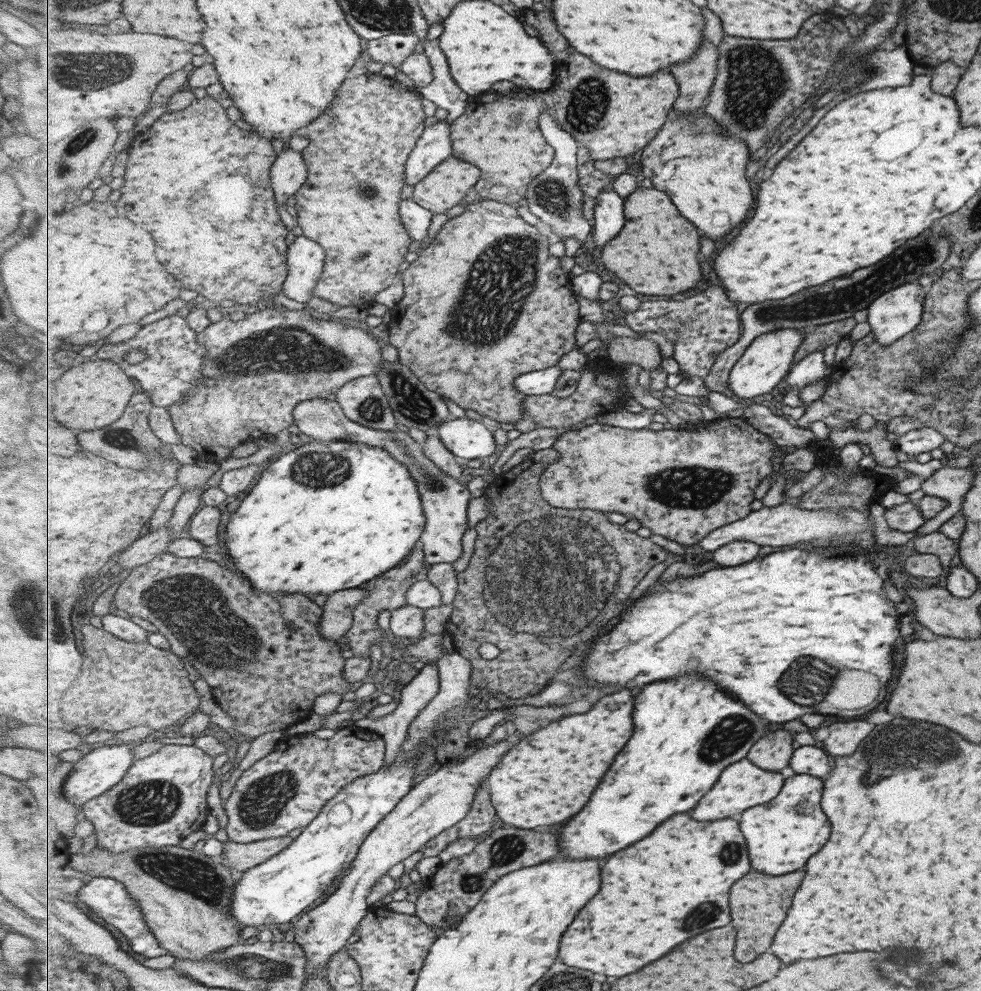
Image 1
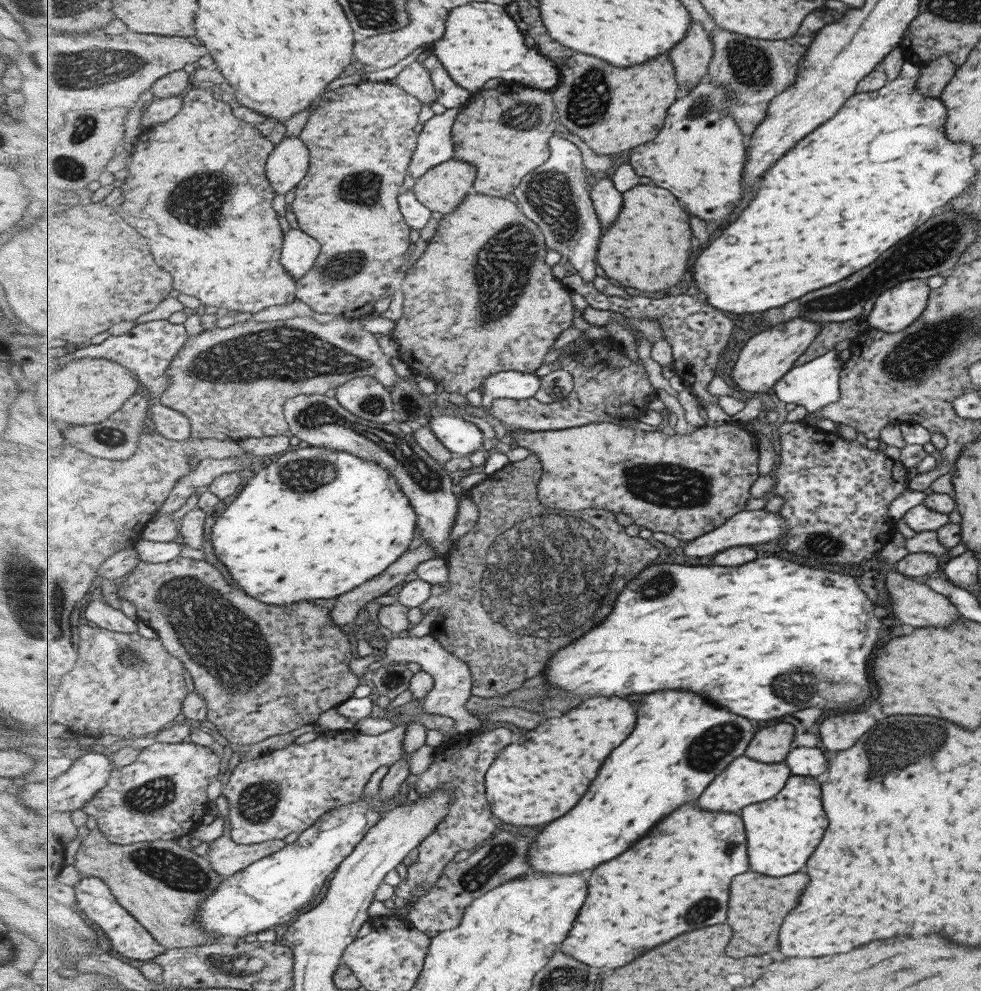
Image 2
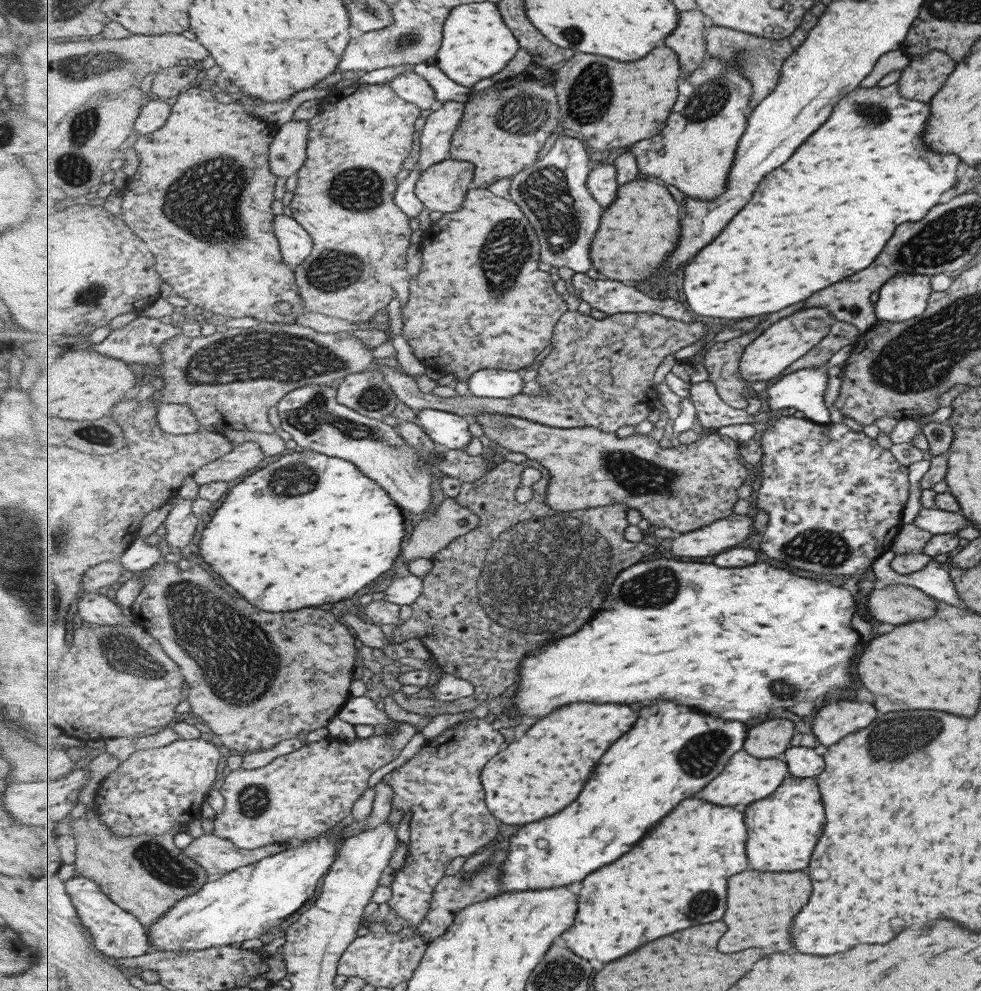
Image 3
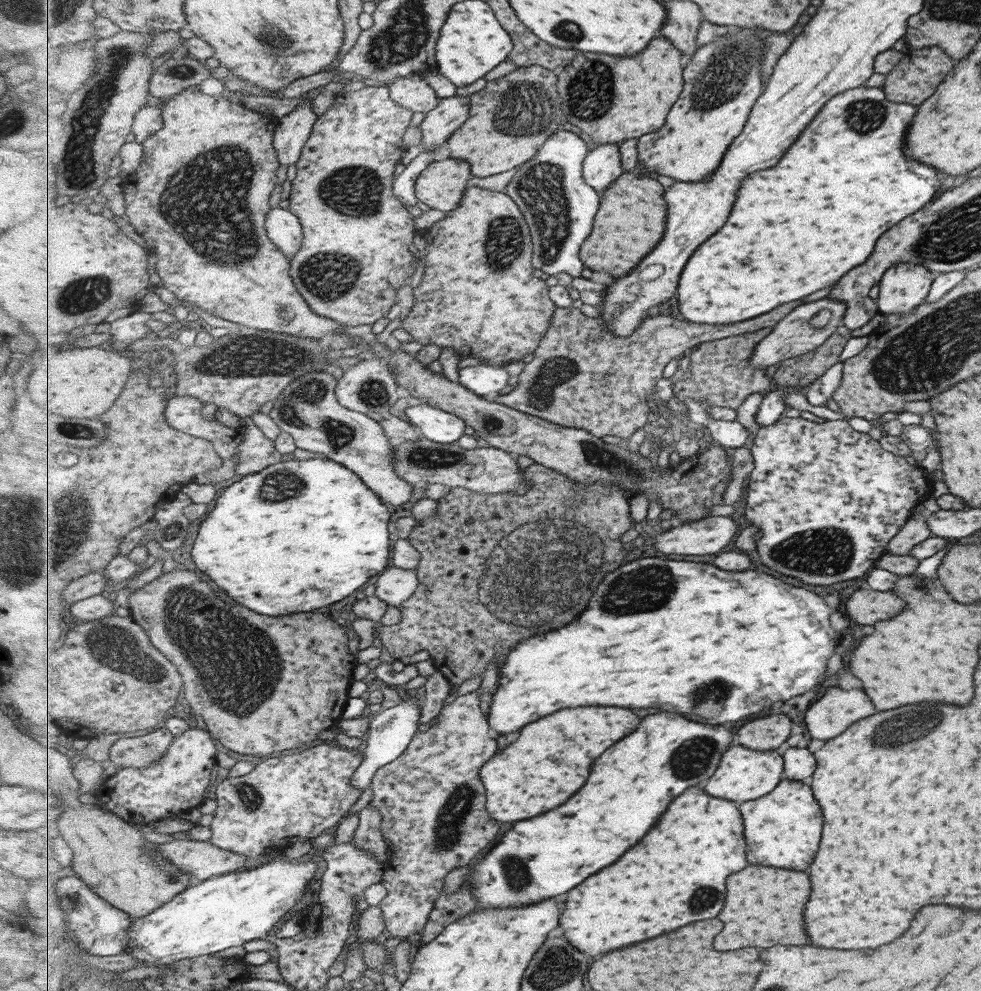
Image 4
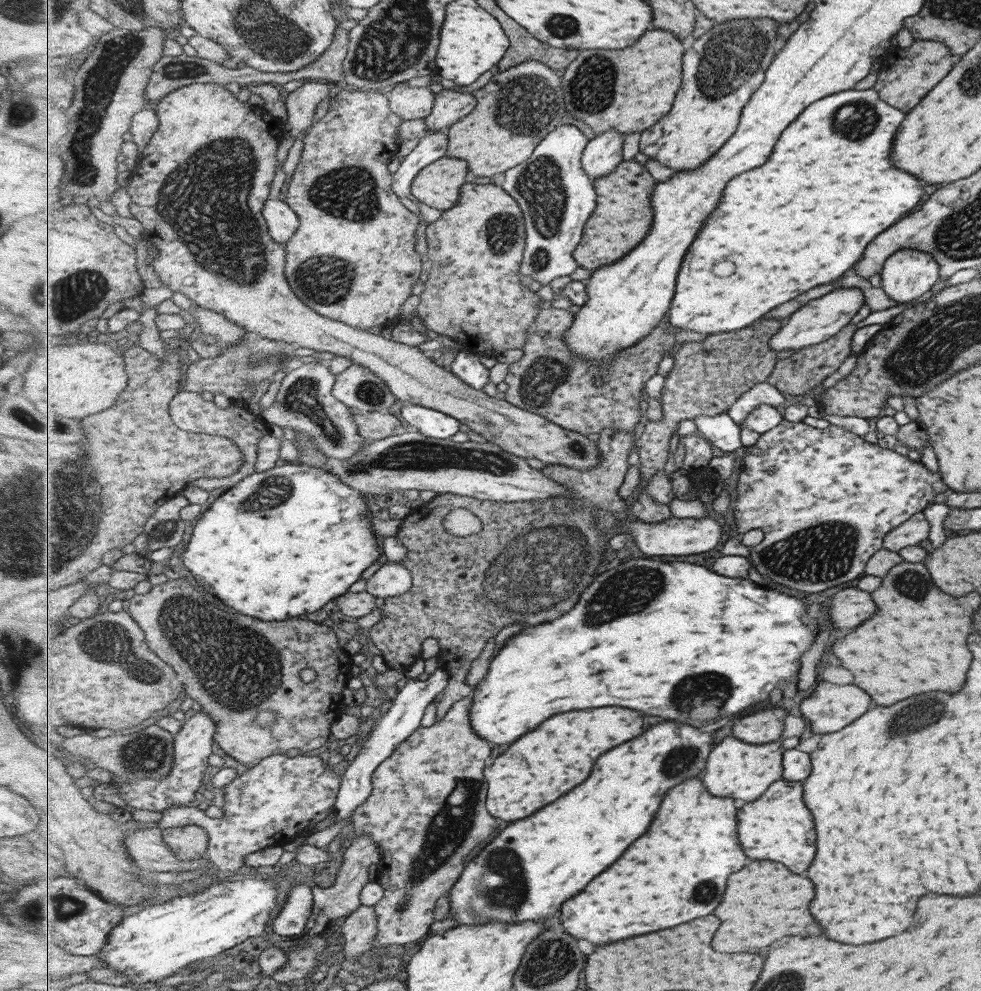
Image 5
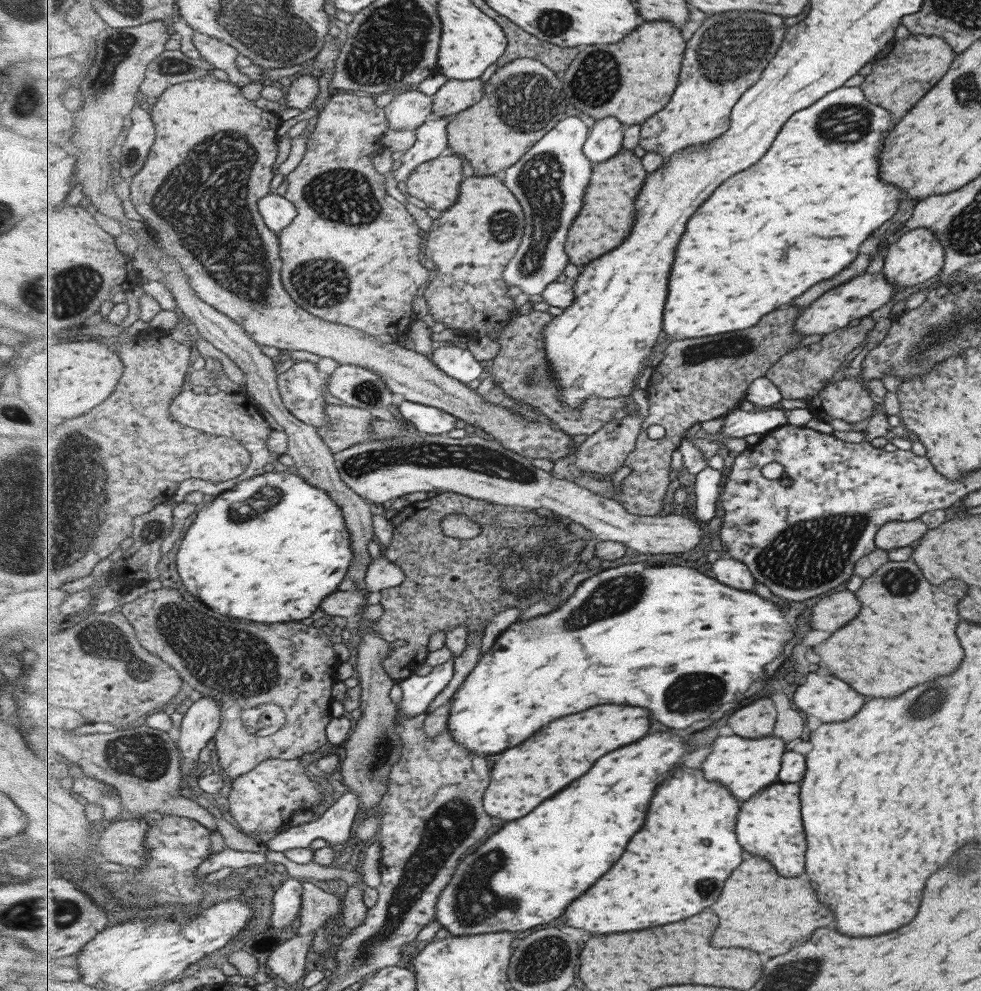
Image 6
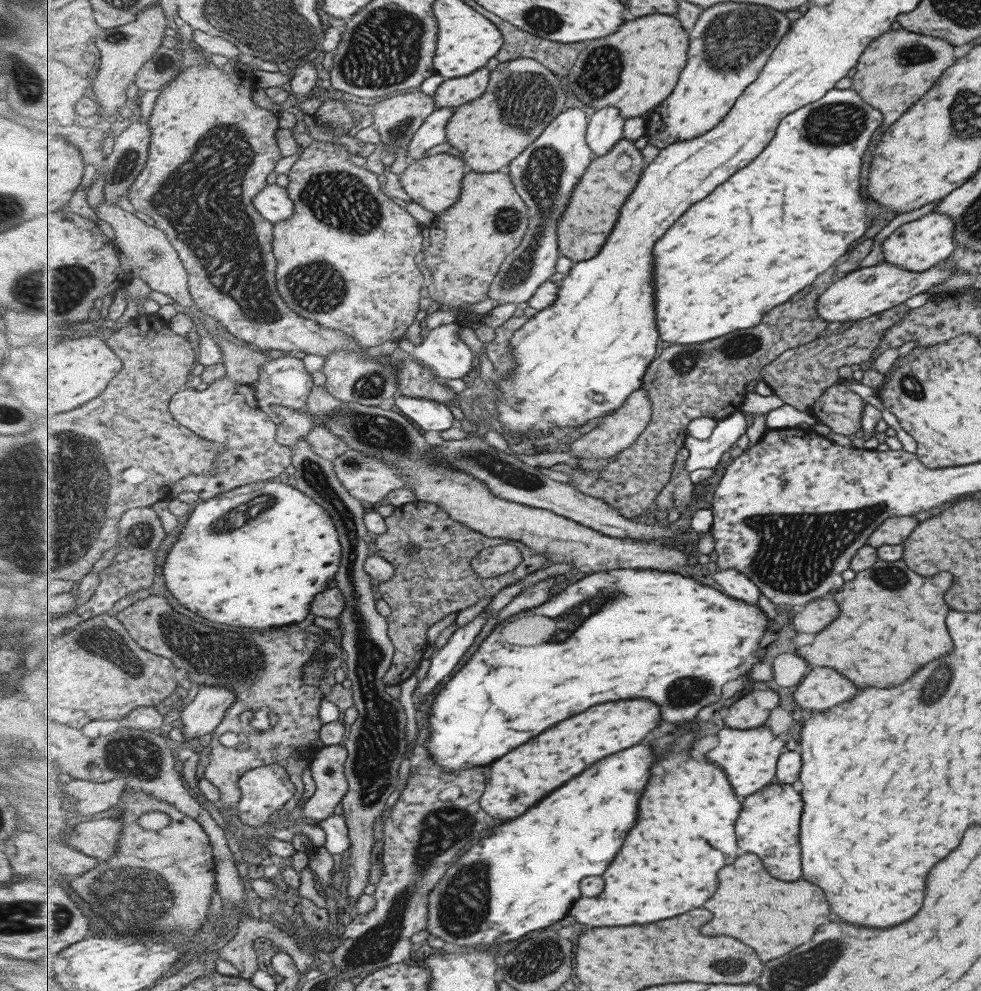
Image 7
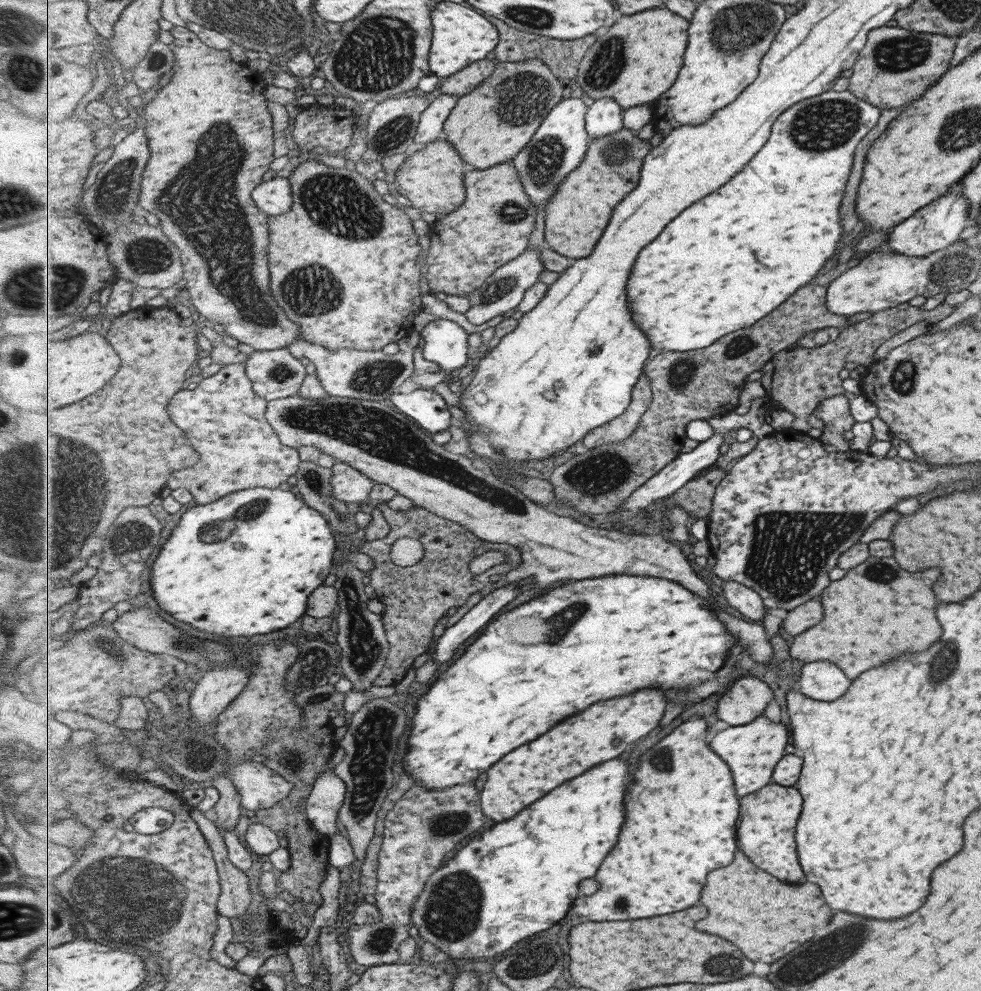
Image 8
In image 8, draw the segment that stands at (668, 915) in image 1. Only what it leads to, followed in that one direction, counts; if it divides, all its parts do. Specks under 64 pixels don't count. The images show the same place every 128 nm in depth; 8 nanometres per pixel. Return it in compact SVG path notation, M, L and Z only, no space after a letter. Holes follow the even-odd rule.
M691 717L641 758L637 786L629 790L629 822L625 822L625 834L621 834L617 850L613 850L609 862L601 866L601 874L597 874L597 880L601 882L599 892L595 896L581 896L575 902L573 908L579 916L593 922L613 922L687 910L701 900L707 876L735 860L739 850L737 820L741 806L729 766L707 746L707 730L709 726L705 718Z

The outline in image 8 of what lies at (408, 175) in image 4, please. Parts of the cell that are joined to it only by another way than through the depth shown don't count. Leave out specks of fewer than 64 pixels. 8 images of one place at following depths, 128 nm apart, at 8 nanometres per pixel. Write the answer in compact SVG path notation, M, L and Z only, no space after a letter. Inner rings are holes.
M440 94L437 98L431 99L429 108L421 116L416 142L429 144L439 140L439 136L443 134L443 124L447 122L459 98L453 94Z

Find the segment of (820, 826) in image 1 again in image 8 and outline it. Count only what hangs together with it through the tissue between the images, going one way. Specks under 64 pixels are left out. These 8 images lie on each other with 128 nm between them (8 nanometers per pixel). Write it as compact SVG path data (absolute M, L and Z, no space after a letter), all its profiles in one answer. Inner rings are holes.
M787 754L783 757L773 776L777 784L765 786L765 790L741 798L741 826L737 826L741 834L741 850L749 854L749 858L753 858L757 866L787 882L805 882L805 872L799 864L795 842L797 822L803 812L803 796L793 786L801 776L801 768L803 768L801 756Z

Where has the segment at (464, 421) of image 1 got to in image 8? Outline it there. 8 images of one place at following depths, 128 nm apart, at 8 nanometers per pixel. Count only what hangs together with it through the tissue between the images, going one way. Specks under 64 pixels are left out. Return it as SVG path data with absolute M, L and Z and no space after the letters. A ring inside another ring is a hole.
M419 387L409 394L395 394L389 400L428 432L440 433L455 423L445 398L431 388Z

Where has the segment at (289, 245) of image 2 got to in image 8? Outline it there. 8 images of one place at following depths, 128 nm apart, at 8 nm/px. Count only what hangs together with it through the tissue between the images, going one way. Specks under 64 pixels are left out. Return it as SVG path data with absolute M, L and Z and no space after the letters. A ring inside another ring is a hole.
M275 177L263 181L253 192L257 206L269 216L289 213L294 203L292 183L288 178Z

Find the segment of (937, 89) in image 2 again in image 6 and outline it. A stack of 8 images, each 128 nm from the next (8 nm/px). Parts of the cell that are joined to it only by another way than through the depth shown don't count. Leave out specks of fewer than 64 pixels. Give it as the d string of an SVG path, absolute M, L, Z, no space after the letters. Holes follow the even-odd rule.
M909 33L904 39L891 38L885 48L873 56L870 67L863 73L864 80L857 88L864 91L869 102L889 110L897 124L899 118L940 80L955 55L939 37Z

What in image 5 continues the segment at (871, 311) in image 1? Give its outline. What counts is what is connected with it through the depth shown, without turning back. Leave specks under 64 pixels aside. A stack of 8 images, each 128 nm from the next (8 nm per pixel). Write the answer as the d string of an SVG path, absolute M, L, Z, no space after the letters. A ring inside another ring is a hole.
M901 248L885 259L879 278L881 279L881 290L887 295L887 298L895 302L909 302L929 291L939 276L937 264L929 254L911 250L911 248Z

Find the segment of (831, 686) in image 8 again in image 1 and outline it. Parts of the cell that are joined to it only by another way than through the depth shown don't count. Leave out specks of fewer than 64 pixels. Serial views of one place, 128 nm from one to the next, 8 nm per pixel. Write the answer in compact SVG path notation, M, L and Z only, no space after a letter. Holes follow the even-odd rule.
M835 722L827 726L827 737L823 741L825 753L836 757L849 757L857 744L869 734L873 726L869 722Z

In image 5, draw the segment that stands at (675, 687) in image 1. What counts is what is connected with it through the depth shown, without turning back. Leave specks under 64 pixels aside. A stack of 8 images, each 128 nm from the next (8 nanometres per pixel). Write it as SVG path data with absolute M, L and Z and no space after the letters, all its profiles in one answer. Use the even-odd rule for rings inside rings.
M667 720L651 726L645 734L641 734L641 738L633 738L609 750L609 754L603 754L597 760L597 770L593 770L593 778L589 778L585 786L577 786L577 790L573 794L565 794L561 802L553 802L553 806L545 806L545 810L511 824L475 858L475 864L469 862L469 866L465 866L464 874L449 893L453 917L459 919L461 925L493 923L493 920L519 923L544 919L553 916L557 910L561 911L569 898L579 894L595 876L613 866L627 848L647 832L661 808L661 802L665 800L663 794L705 772L713 748L713 734L701 732L699 726ZM509 852L517 852L519 858L509 858Z

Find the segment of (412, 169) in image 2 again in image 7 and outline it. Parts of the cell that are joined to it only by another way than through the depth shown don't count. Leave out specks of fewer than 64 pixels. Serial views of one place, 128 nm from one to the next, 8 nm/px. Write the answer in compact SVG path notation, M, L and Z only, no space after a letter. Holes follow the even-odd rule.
M483 68L469 76L446 79L434 96L437 107L457 109L475 98L481 98L489 88L491 72Z

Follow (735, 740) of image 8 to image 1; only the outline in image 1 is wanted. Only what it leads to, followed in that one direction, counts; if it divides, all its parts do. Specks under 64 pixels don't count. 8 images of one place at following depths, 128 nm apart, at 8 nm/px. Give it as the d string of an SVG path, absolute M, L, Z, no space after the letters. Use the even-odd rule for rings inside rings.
M749 760L737 762L737 764L729 766L729 770L725 770L725 774L721 776L721 782L717 782L717 786L701 800L701 806L697 806L697 810L693 810L691 816L695 820L701 820L701 822L737 816L737 814L753 808L753 806L767 804L773 798L777 798L781 788L783 788L783 784L785 784L785 776L779 774L779 772L761 770L759 766L755 766Z

